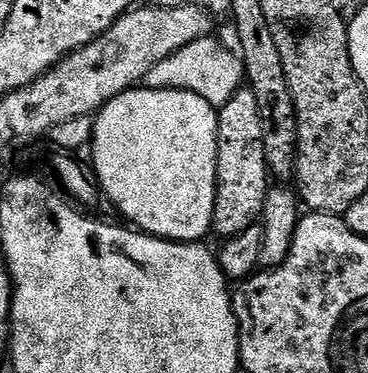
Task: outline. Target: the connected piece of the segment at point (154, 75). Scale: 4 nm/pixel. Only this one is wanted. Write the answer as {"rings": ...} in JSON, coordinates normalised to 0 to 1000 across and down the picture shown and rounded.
{"rings":[[[563,97],[538,113],[516,113],[495,134],[484,134],[462,155],[429,166],[418,188],[408,188],[397,225],[405,236],[470,236],[500,247],[538,252],[538,263],[560,263],[571,284],[595,295],[625,273],[625,263],[666,223],[663,164],[639,137],[630,139],[587,102]]]}

